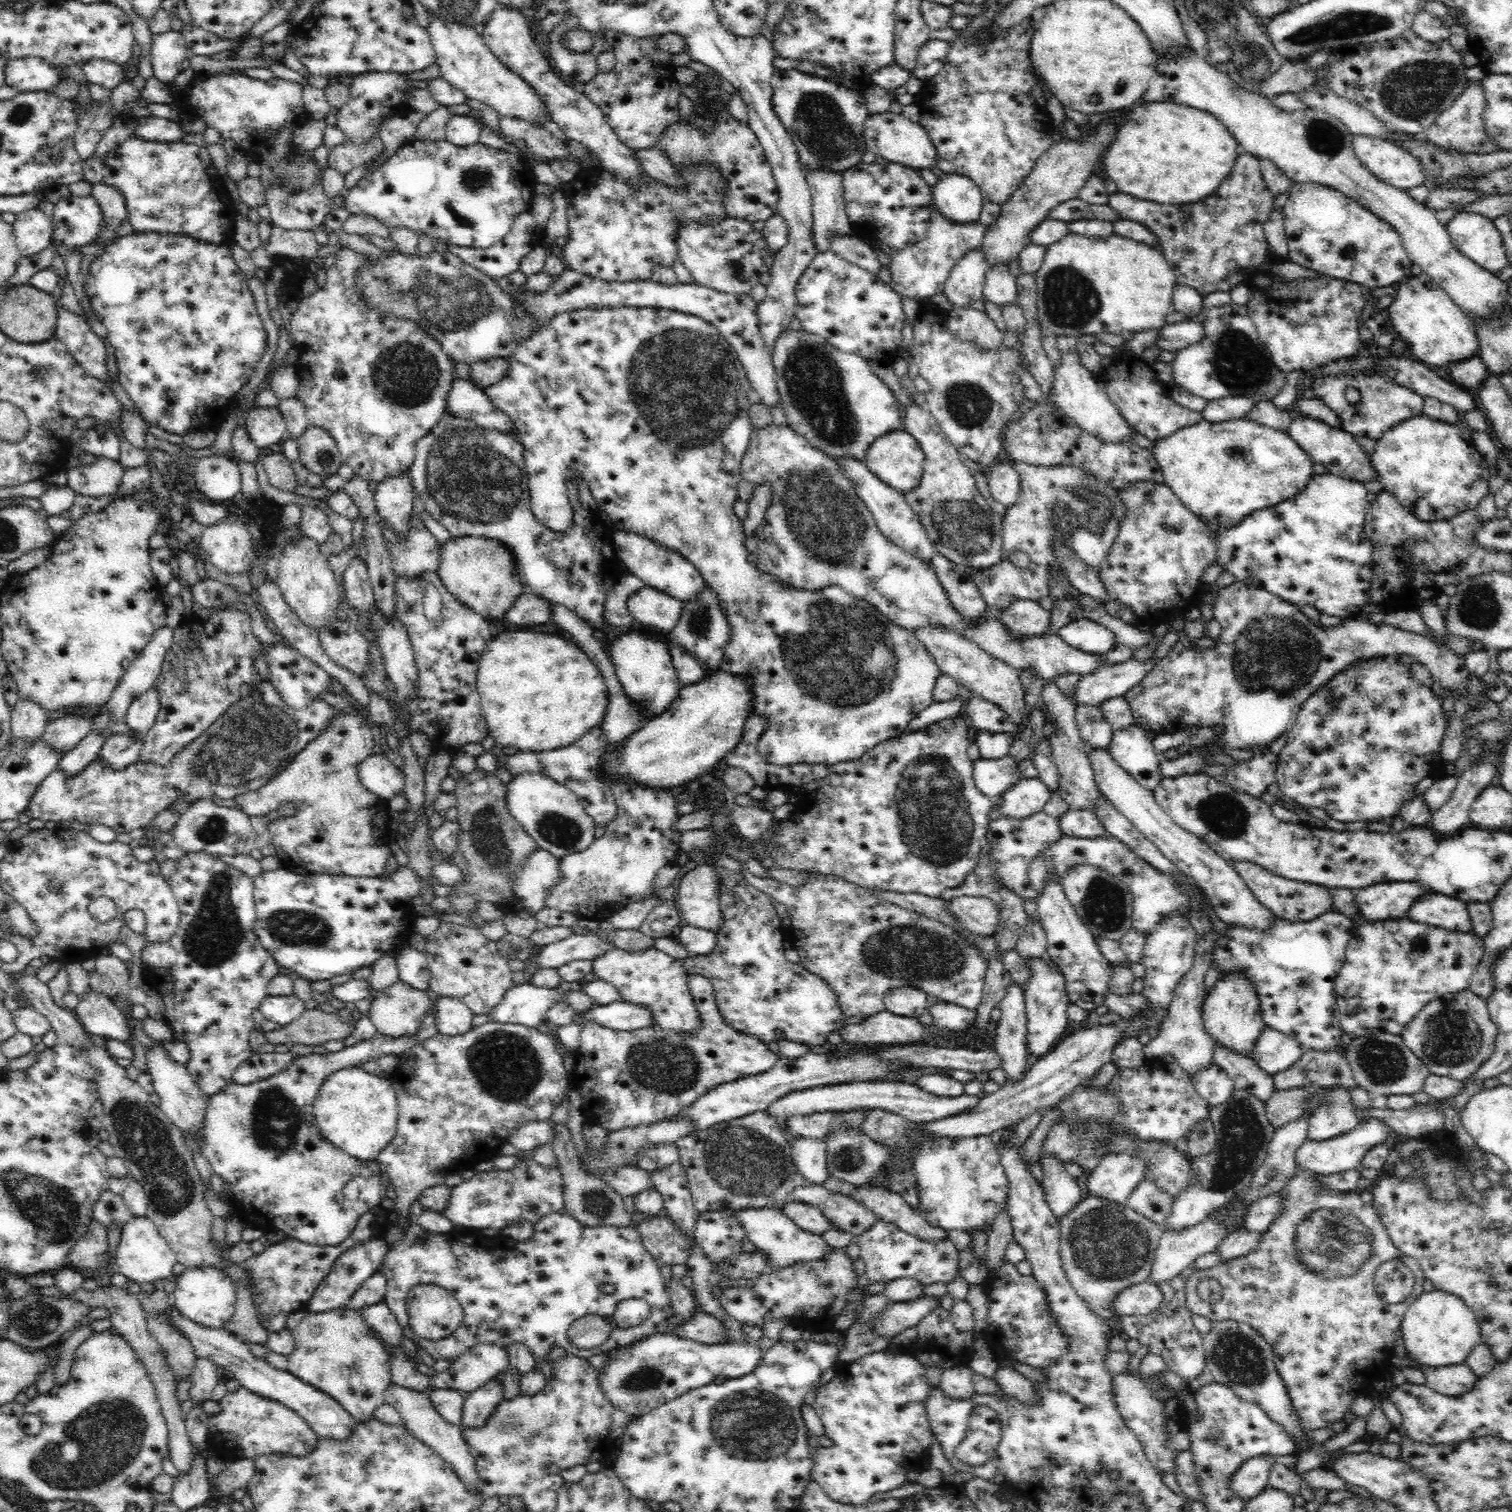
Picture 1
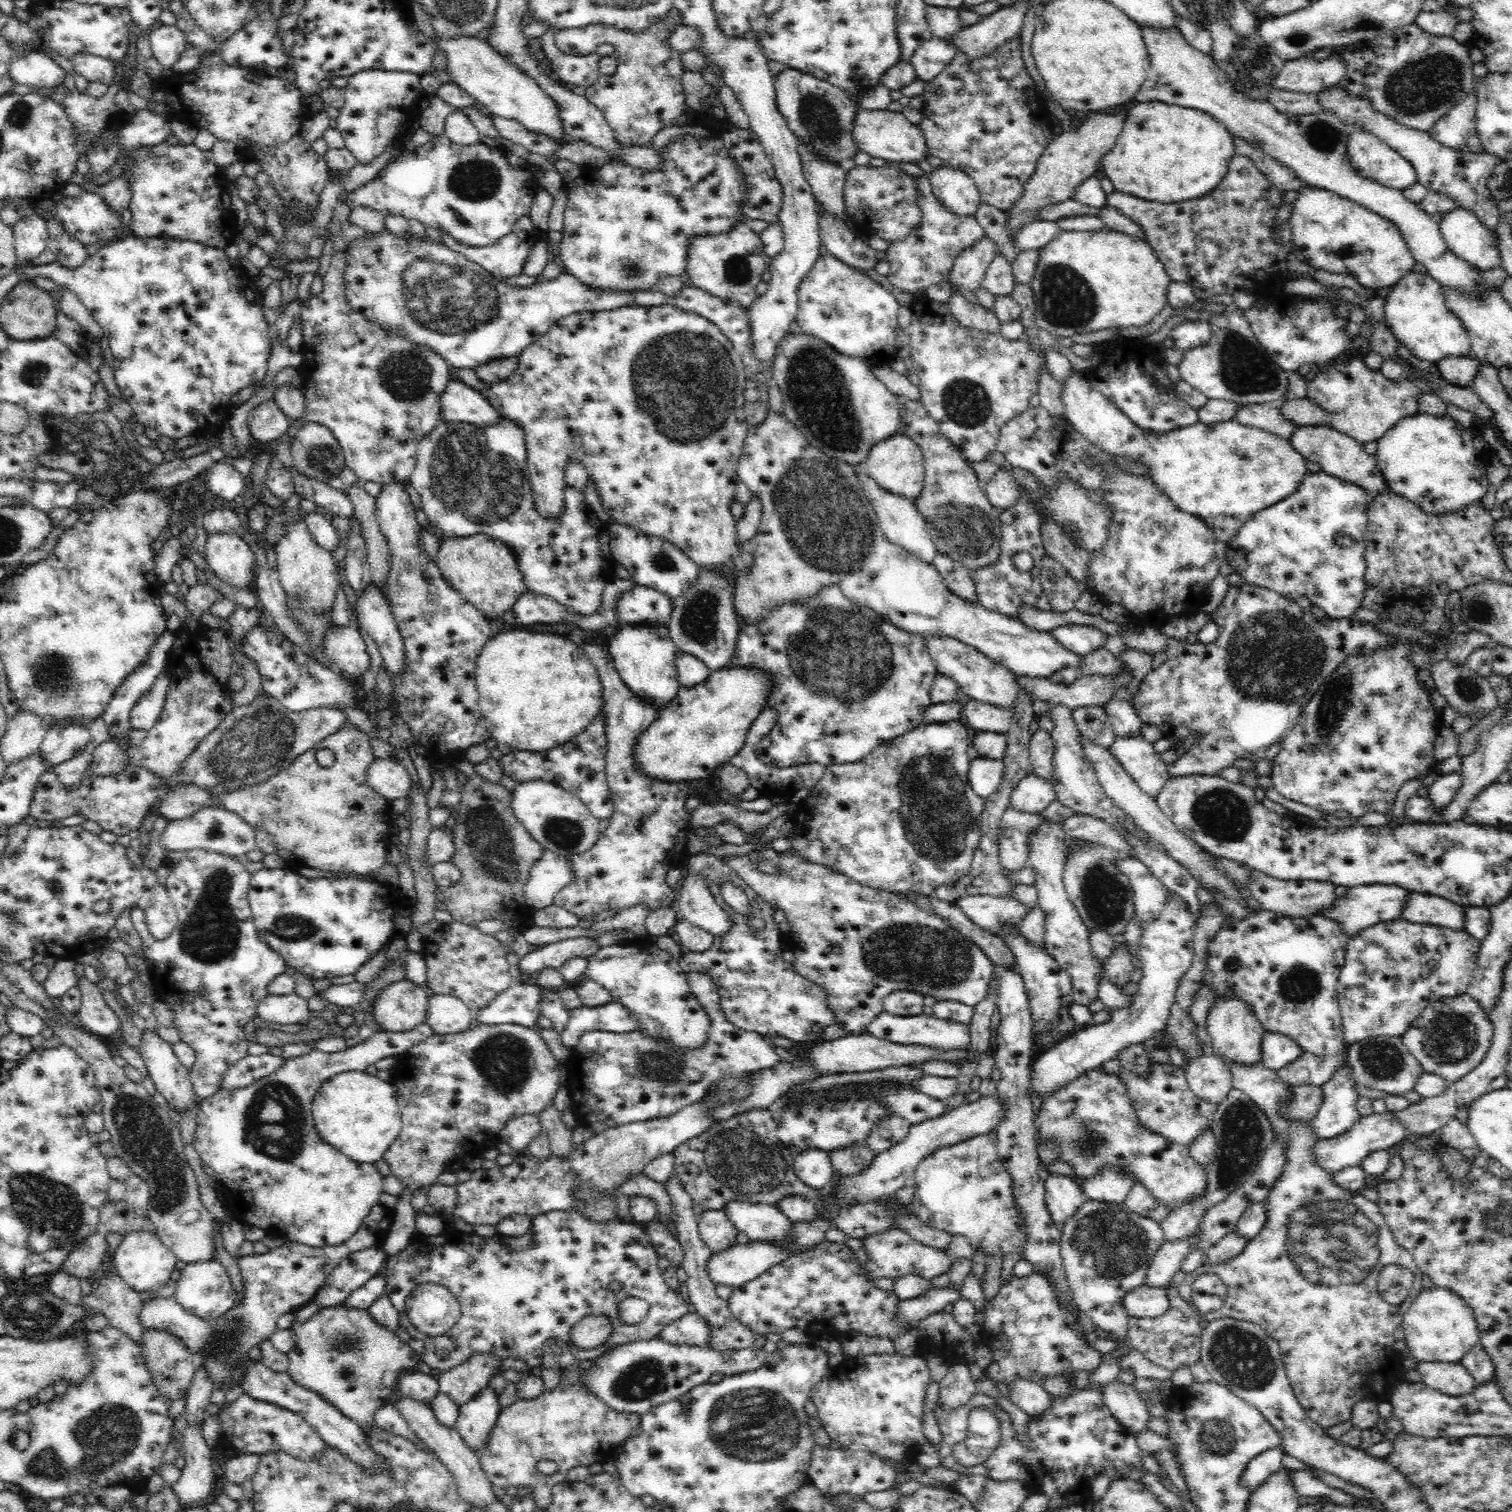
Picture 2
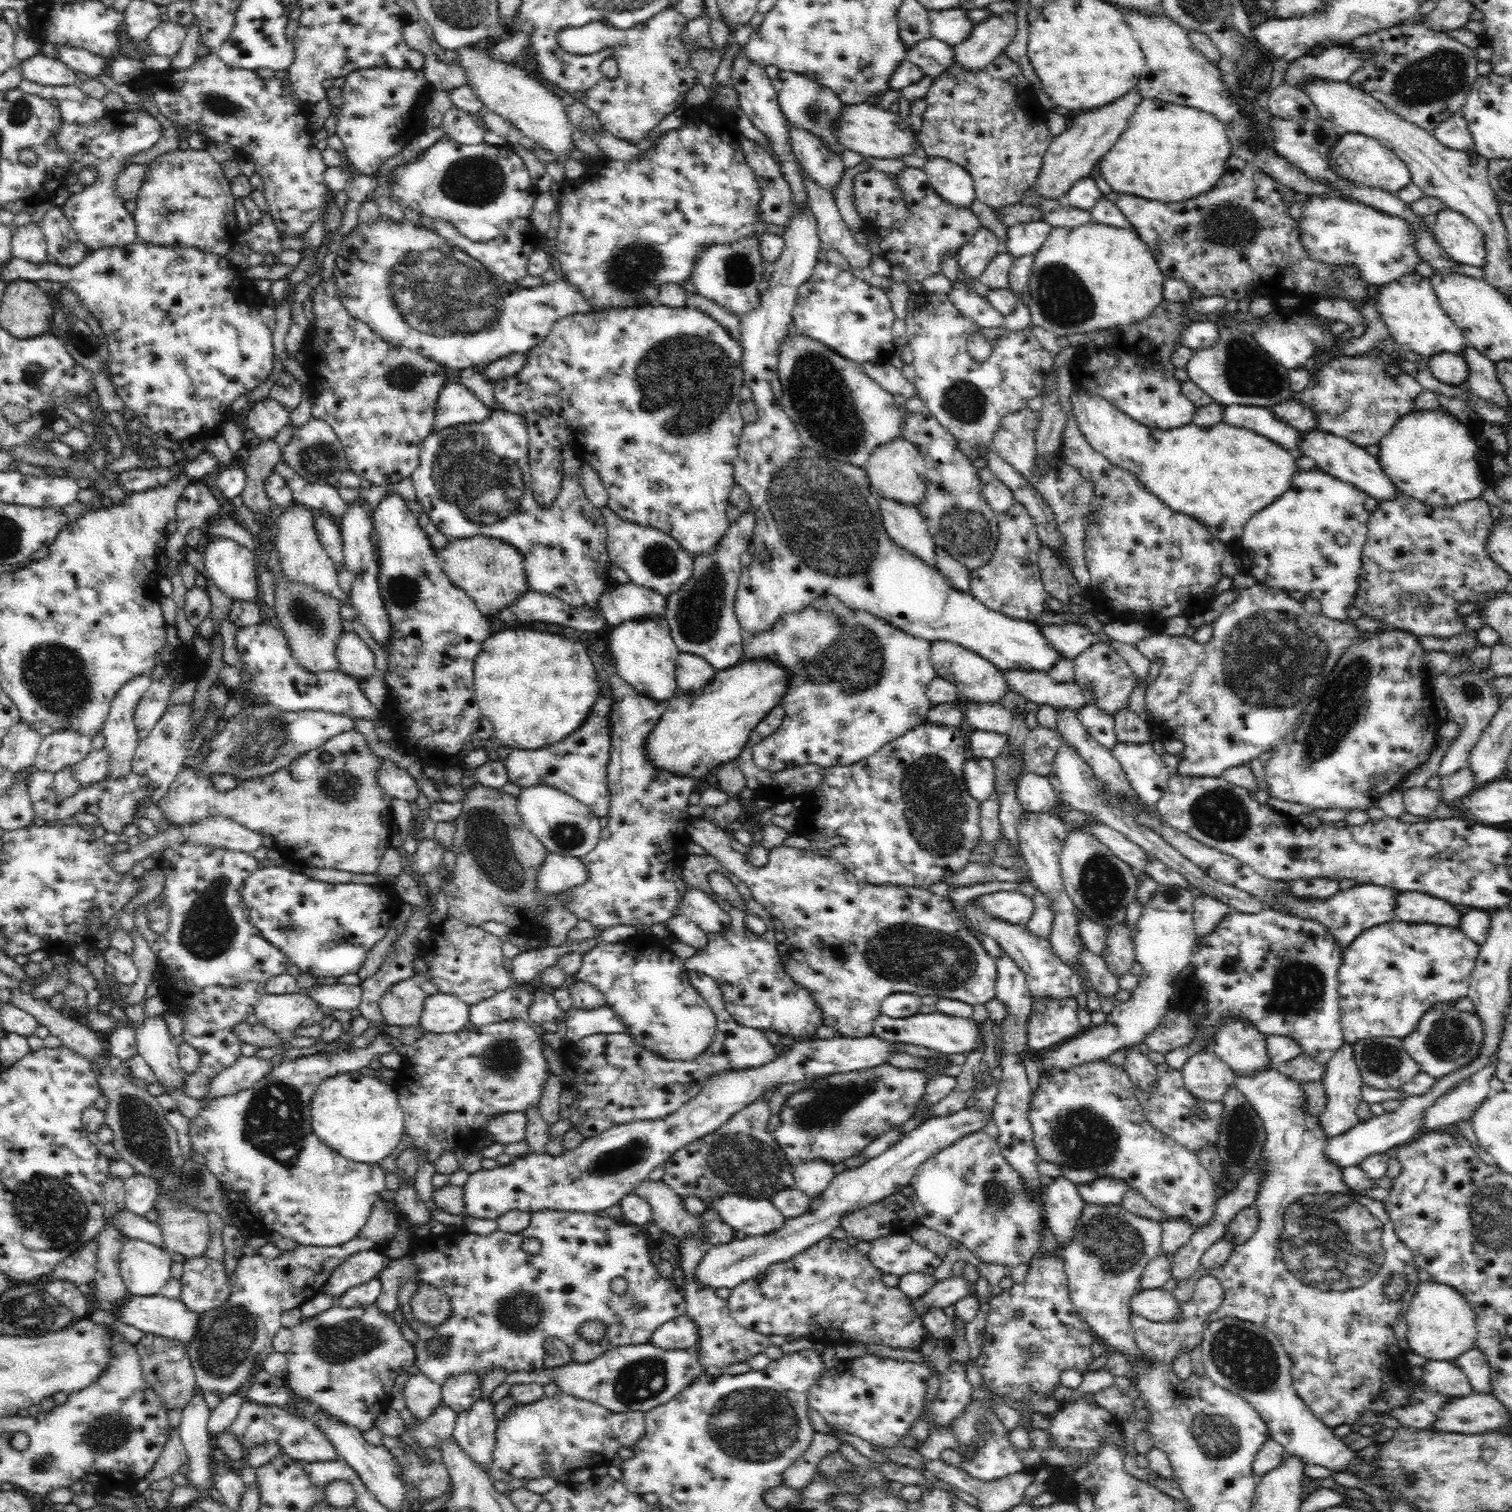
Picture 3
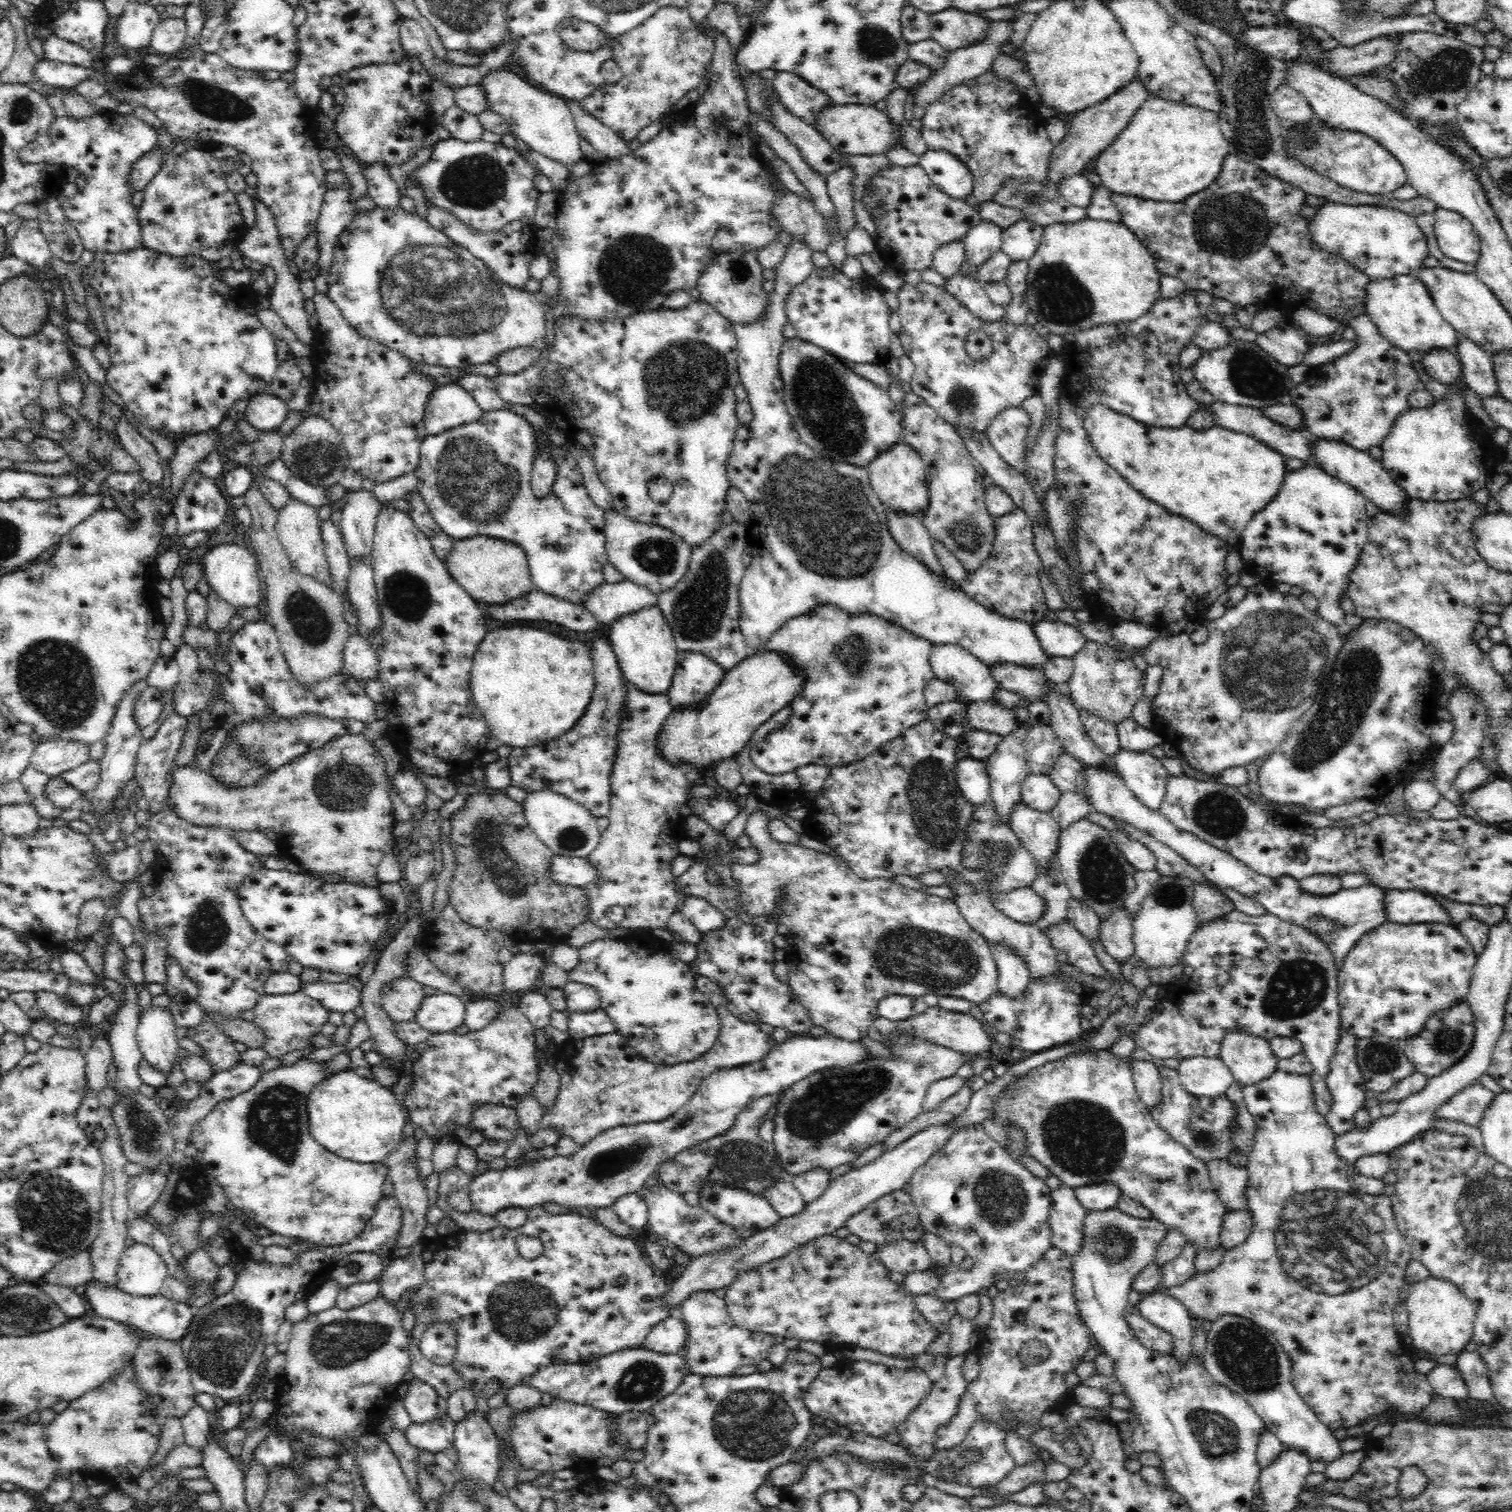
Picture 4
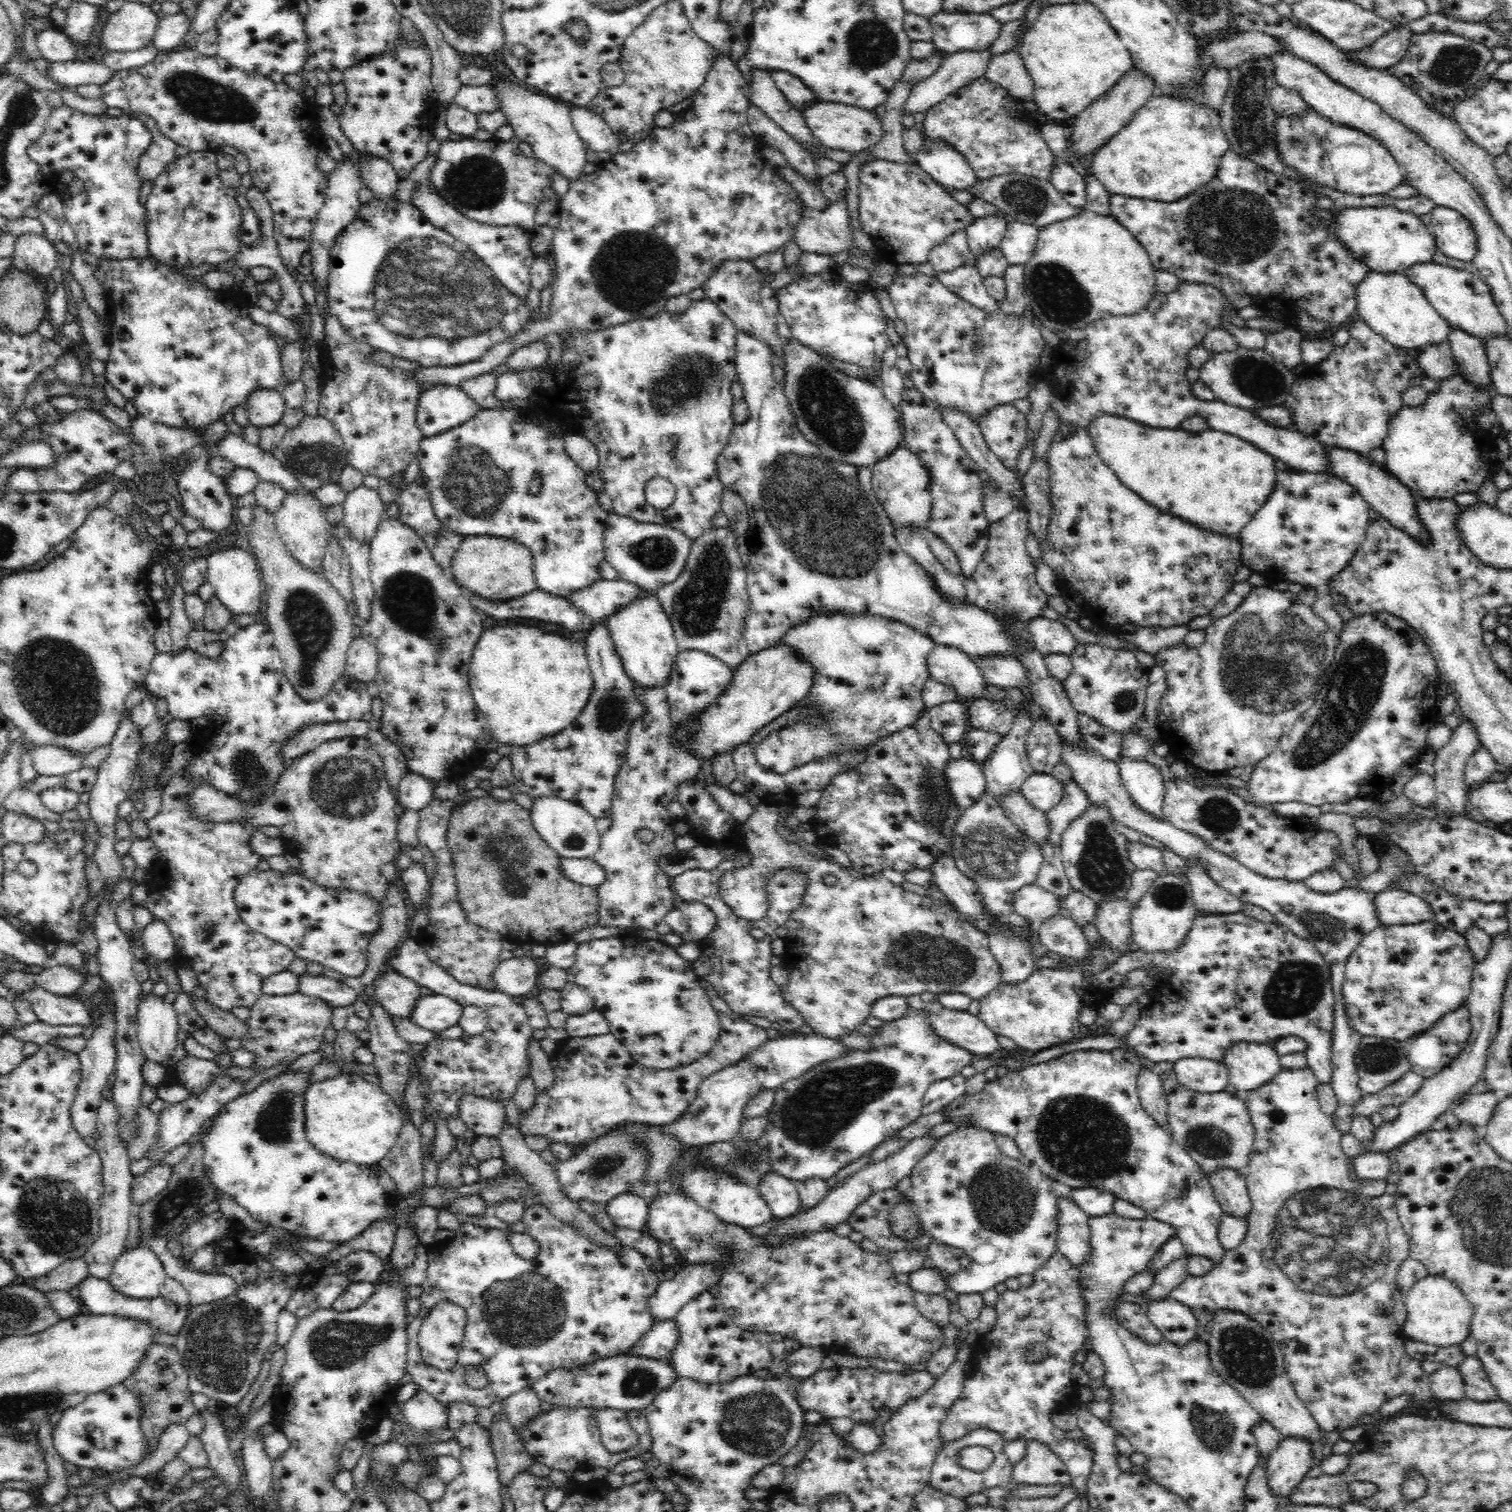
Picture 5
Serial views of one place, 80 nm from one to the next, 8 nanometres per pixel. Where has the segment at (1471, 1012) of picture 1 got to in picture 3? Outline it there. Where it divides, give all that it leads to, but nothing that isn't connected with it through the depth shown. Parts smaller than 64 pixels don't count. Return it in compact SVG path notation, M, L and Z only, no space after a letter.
M1467 996L1451 1003L1435 1004L1424 1014L1416 1032L1404 1040L1407 1054L1418 1064L1420 1072L1435 1079L1447 1076L1476 1059L1483 1038L1480 1022Z

